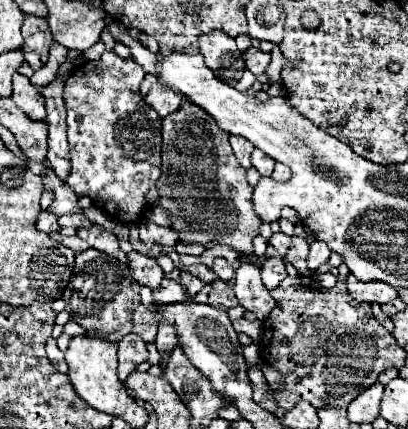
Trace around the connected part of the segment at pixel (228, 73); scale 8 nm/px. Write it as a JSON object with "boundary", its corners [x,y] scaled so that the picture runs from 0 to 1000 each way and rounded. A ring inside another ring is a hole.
{"boundary":[[[517,72],[512,82],[488,86],[488,105],[507,156],[527,170],[532,184],[561,198],[576,198],[591,184],[600,156],[576,91],[547,72]]]}

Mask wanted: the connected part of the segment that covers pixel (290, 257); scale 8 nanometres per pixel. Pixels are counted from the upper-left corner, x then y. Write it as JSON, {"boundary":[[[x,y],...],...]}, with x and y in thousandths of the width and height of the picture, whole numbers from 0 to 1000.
{"boundary":[[[718,552],[718,557],[713,557],[713,576],[708,576],[703,594],[699,594],[703,608],[718,613],[718,608],[728,608],[728,604],[752,604],[752,594],[757,594],[757,571],[752,571],[752,562],[738,557],[738,552]]]}

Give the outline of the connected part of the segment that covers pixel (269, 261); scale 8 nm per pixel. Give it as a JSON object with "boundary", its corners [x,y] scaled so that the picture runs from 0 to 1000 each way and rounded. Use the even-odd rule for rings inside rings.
{"boundary":[[[650,599],[640,608],[640,650],[645,650],[650,669],[669,674],[699,646],[703,646],[703,627],[699,627],[699,608],[689,599]]]}

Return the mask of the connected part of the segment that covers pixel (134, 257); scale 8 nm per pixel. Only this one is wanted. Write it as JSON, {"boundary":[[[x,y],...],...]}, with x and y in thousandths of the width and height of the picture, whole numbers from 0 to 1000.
{"boundary":[[[321,585],[311,594],[316,604],[316,627],[321,627],[321,646],[331,650],[331,660],[341,664],[355,664],[365,674],[380,674],[390,669],[395,650],[404,646],[395,622],[385,618],[385,608],[375,599],[355,599],[355,594],[341,594],[331,585]]]}

